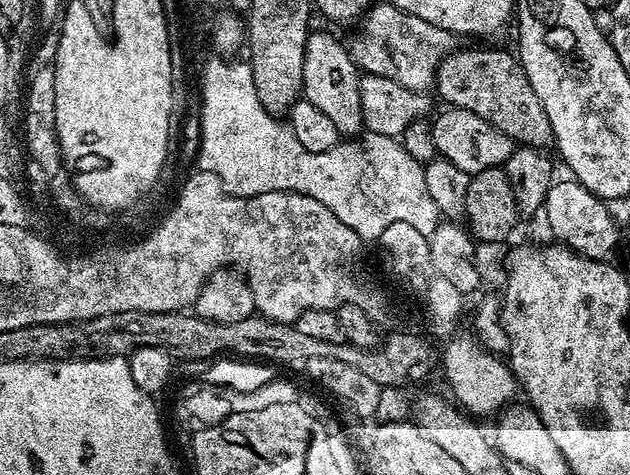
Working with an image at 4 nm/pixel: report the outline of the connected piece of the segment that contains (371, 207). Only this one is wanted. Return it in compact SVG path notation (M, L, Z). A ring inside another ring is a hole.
M220 55L213 56L213 58L213 61L208 61L204 65L204 86L198 89L198 93L206 97L206 107L202 107L198 111L201 119L201 131L198 142L198 150L200 149L199 168L203 172L218 175L218 179L222 179L224 188L239 197L253 197L254 195L269 193L270 191L290 191L291 193L310 195L310 199L318 199L318 203L330 207L330 211L334 211L334 215L338 215L338 219L342 219L342 223L346 223L346 227L353 229L358 236L364 238L365 242L368 243L375 242L382 235L382 231L386 231L386 227L390 227L390 223L410 223L410 227L415 227L417 231L422 231L422 235L431 237L442 218L438 207L434 207L434 199L430 199L430 191L426 191L424 165L416 161L414 155L407 153L403 144L397 138L374 133L367 138L369 140L368 145L347 145L347 143L341 143L325 153L306 151L306 147L302 147L302 143L298 143L298 139L294 139L292 130L288 128L287 124L279 116L266 111L262 107L262 99L258 99L258 91L254 89L254 75L252 74L251 64L244 59L232 61L236 59L225 59Z

